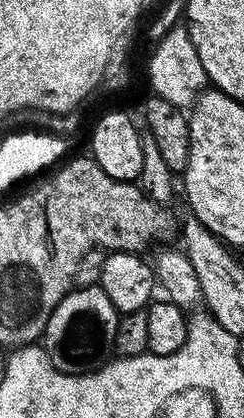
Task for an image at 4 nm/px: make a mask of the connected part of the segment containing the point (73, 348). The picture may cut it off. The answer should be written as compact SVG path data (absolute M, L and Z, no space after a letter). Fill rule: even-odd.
M99 284L84 289L72 288L71 292L64 295L61 303L57 303L54 311L47 316L47 326L41 338L43 350L49 355L53 367L57 367L57 371L62 373L92 373L99 368L112 356L120 316L113 307L113 303L109 303L109 295L105 295L105 291Z

